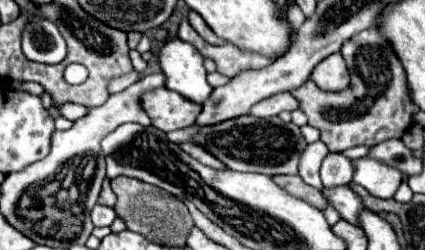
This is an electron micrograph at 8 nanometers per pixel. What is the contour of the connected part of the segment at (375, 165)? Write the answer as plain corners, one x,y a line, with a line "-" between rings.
372,158
353,160
354,175
352,182
366,188
372,196
392,198
402,182
402,174
396,168
390,168

